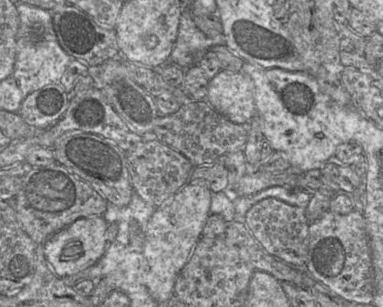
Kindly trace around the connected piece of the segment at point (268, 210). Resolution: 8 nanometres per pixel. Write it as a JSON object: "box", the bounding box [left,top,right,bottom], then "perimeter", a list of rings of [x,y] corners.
{"box":[244,197,309,267],"perimeter":[[[269,197],[254,204],[244,216],[244,223],[264,249],[294,267],[304,267],[308,257],[309,222],[305,210]]]}

